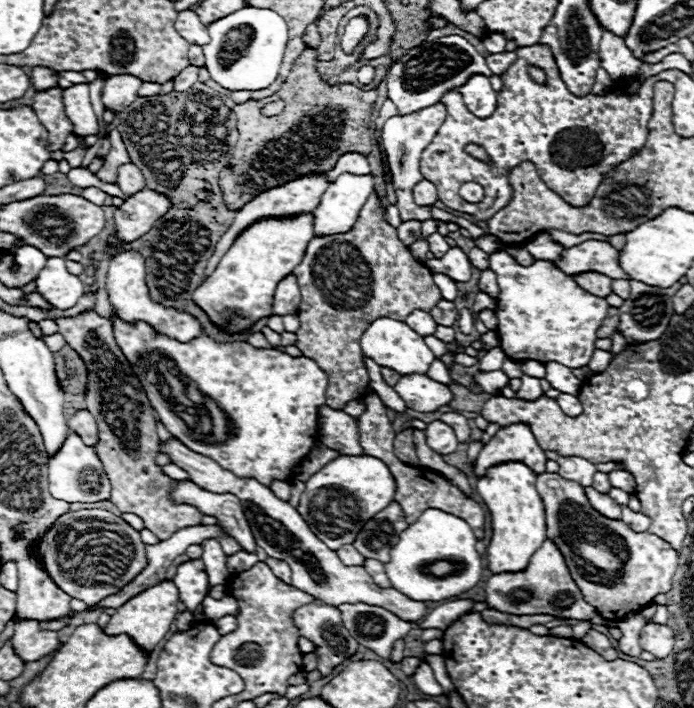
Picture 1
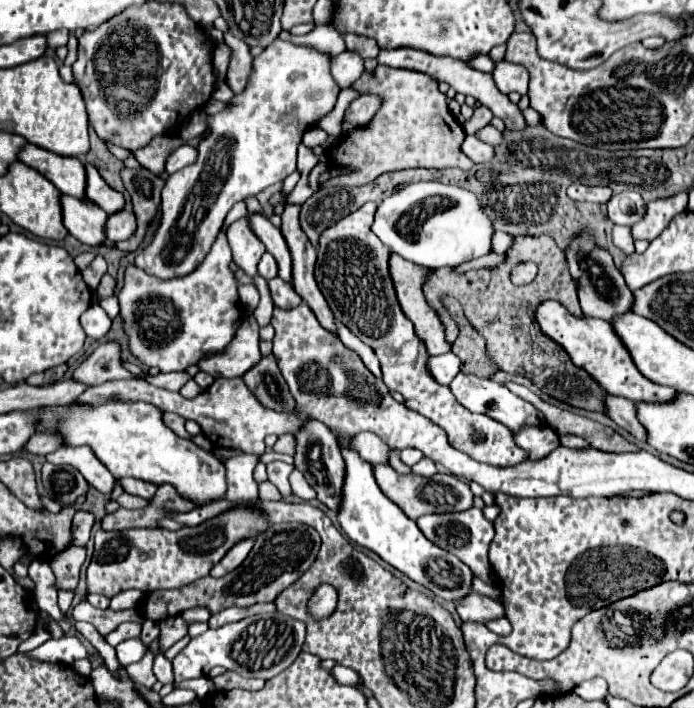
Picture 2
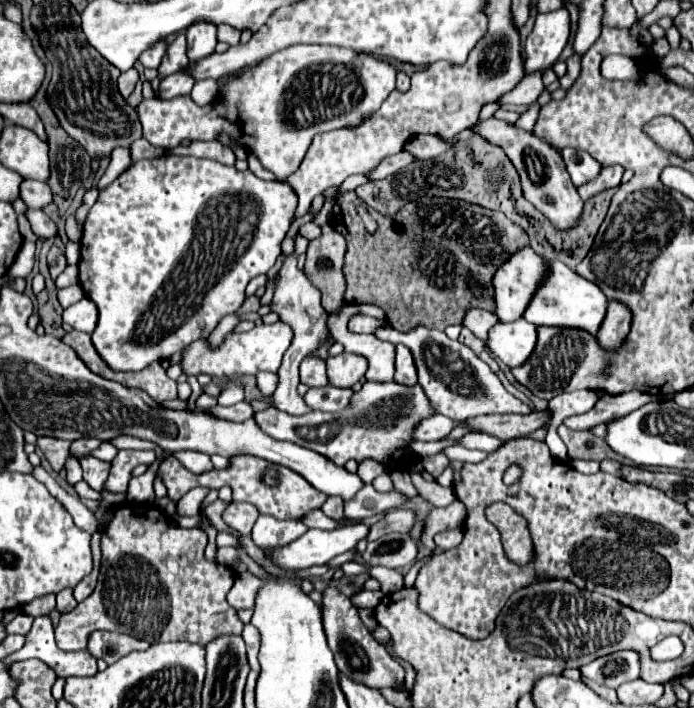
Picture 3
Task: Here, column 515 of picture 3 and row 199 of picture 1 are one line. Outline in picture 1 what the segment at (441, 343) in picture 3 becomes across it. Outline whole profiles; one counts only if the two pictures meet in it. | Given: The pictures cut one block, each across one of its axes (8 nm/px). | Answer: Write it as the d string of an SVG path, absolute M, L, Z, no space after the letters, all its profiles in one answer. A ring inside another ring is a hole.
M434 104L434 106L428 106L428 108L418 110L414 114L408 114L408 116L394 116L394 118L386 120L384 126L382 126L380 146L382 146L384 154L386 154L384 158L388 162L392 186L394 186L394 192L396 192L396 208L400 210L402 222L408 222L408 220L420 220L422 222L422 220L432 218L428 206L414 204L412 186L416 186L422 180L420 156L422 156L424 148L434 140L434 134L442 126L444 118L446 118L446 108L442 104Z

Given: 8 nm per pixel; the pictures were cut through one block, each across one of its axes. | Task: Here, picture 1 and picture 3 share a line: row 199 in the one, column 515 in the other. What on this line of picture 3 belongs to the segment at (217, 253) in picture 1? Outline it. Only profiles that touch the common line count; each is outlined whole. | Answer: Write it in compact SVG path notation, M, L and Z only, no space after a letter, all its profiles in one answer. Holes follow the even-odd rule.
M532 248L518 250L500 266L494 276L496 316L500 322L514 322L522 318L522 310L526 310L530 298L534 298L534 290L538 290L538 282L542 282L546 266L548 262Z

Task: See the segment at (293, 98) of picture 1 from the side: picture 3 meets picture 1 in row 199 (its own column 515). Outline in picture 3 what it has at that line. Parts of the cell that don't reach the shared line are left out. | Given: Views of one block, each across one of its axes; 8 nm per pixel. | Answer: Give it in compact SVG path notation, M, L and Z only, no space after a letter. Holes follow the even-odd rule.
M346 192L342 194L332 210L332 226L344 234L346 242L348 242L348 252L346 252L346 260L344 260L344 274L346 274L346 298L348 302L354 304L376 304L380 306L390 324L398 330L398 332L406 332L406 330L414 330L414 326L430 326L430 328L438 328L444 330L450 324L462 324L464 318L464 310L472 310L472 308L482 308L482 310L490 310L494 312L494 288L492 288L492 278L498 270L498 266L502 266L510 254L516 254L522 246L530 246L528 242L528 234L514 224L512 220L508 220L502 212L494 212L494 210L486 210L482 206L476 204L468 204L462 200L450 200L450 198L420 198L414 202L408 202L396 216L394 220L390 220L388 216L378 214L376 210L370 210L372 216L376 216L378 222L378 230L374 234L370 234L364 228L364 222L358 216L358 204L362 204L362 200L358 200L358 196L354 192ZM384 256L394 256L400 258L404 256L404 260L398 264L394 260L394 264L384 264ZM446 266L452 266L450 276L452 282L446 284Z

